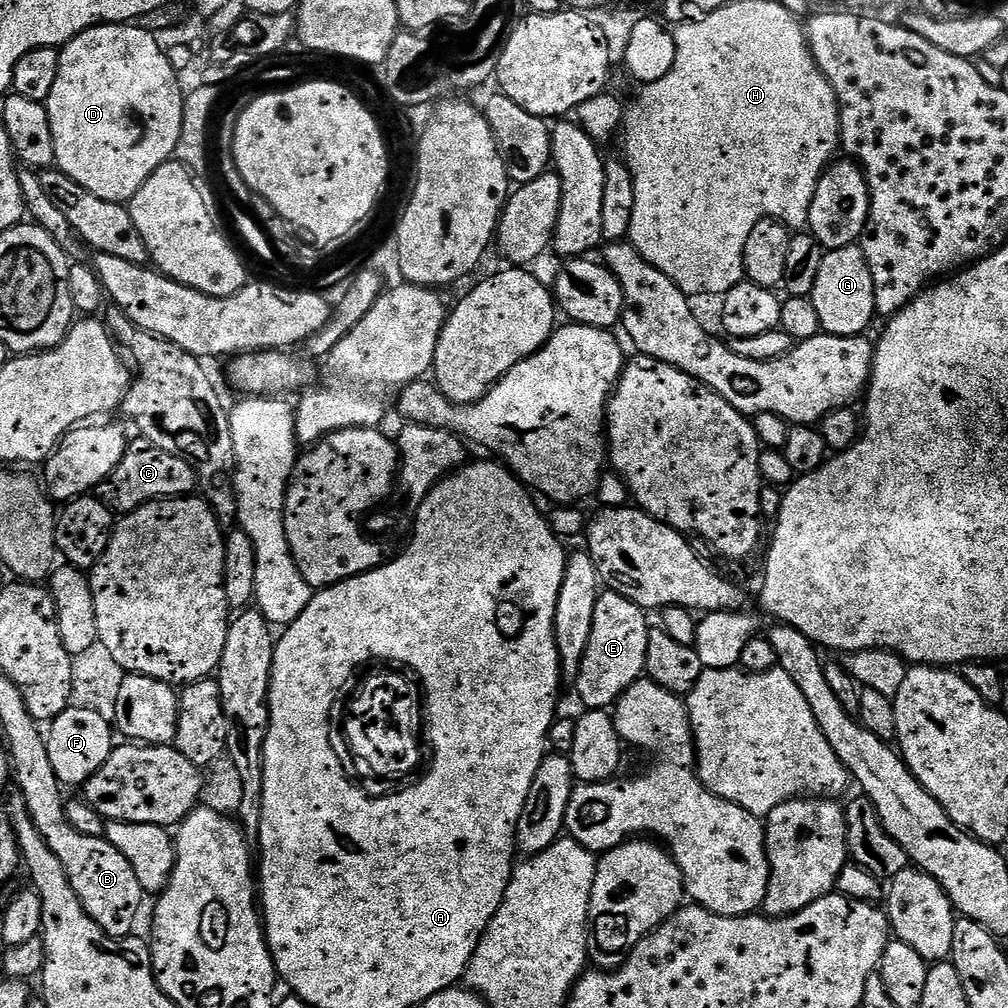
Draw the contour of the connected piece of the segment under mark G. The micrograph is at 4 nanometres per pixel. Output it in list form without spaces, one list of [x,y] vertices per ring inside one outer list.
[[[856,244],[844,249],[825,251],[818,278],[811,294],[814,310],[818,310],[818,322],[829,336],[859,336],[867,333],[876,316],[874,302],[874,278],[870,278],[870,266],[866,254]]]

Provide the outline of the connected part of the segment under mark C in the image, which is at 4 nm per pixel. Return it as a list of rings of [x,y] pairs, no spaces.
[[[136,438],[124,451],[122,462],[118,462],[115,470],[104,479],[98,495],[113,513],[127,514],[144,504],[151,504],[153,500],[191,497],[197,488],[196,472],[182,458],[166,450],[158,450],[143,438]]]

